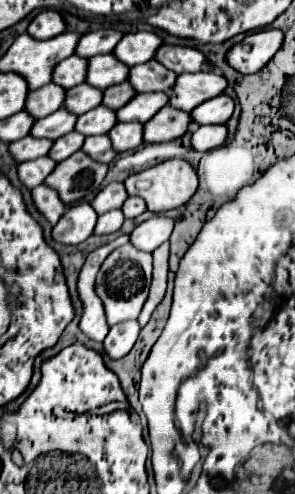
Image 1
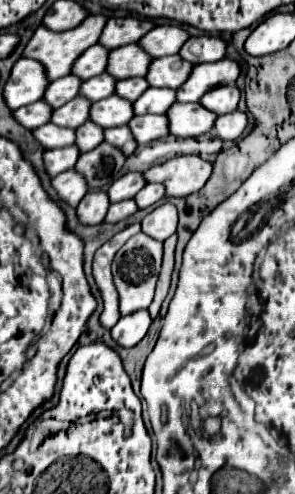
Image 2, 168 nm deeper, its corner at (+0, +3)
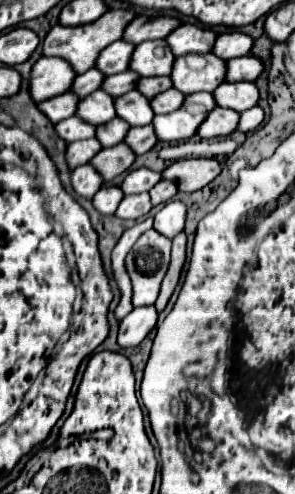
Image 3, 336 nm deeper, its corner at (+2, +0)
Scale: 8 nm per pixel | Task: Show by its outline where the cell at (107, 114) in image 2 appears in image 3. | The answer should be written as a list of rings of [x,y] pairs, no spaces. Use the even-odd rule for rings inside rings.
[[[126,92],[124,96],[114,98],[114,110],[116,116],[130,126],[146,126],[154,118],[154,112],[150,112],[150,100],[144,98],[138,92]]]

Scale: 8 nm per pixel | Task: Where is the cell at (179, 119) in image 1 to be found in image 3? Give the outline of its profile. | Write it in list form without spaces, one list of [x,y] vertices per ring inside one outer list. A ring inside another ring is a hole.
[[[214,108],[208,112],[206,120],[198,126],[196,136],[200,138],[214,138],[214,136],[226,136],[236,130],[238,124],[238,112],[230,112],[228,108]]]

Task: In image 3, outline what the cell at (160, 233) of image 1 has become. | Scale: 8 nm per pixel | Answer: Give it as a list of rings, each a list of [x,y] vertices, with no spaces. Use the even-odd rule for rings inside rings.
[[[170,200],[154,216],[154,230],[166,238],[174,238],[184,230],[184,218],[186,218],[186,206],[180,200]]]

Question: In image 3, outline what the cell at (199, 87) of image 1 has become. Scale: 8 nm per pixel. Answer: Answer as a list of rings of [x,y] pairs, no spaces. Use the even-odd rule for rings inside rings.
[[[242,56],[226,62],[226,76],[224,82],[242,82],[242,80],[256,80],[256,76],[264,70],[262,62],[254,56]]]

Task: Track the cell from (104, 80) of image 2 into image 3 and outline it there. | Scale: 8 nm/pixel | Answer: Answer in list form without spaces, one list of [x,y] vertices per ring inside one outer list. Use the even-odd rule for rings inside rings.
[[[126,70],[126,72],[122,72],[122,74],[106,76],[106,78],[102,80],[102,84],[100,84],[100,90],[108,92],[112,98],[114,98],[114,96],[122,96],[122,94],[134,90],[134,80],[136,80],[134,72],[128,72],[128,70]]]

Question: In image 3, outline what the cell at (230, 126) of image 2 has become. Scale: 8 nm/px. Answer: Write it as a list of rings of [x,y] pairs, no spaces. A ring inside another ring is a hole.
[[[254,106],[254,108],[250,108],[250,110],[246,110],[246,112],[240,114],[240,120],[238,120],[236,130],[238,130],[238,132],[244,132],[244,134],[246,134],[246,132],[254,132],[254,130],[262,124],[262,120],[264,120],[262,108]]]

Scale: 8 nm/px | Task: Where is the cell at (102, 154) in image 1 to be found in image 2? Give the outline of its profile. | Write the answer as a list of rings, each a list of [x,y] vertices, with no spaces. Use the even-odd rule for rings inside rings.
[[[128,125],[106,129],[104,137],[106,137],[106,143],[112,143],[112,145],[120,147],[126,155],[132,155],[134,149],[136,149],[136,139],[132,137],[132,131],[128,129]]]

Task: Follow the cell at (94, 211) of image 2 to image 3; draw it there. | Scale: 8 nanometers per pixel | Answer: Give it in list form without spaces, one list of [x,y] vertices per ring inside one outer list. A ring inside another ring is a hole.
[[[102,186],[102,188],[94,194],[94,198],[92,198],[92,206],[94,206],[100,214],[110,216],[110,214],[116,212],[116,208],[118,208],[118,204],[120,204],[122,198],[124,198],[124,194],[122,194],[122,190],[120,190],[118,186]]]

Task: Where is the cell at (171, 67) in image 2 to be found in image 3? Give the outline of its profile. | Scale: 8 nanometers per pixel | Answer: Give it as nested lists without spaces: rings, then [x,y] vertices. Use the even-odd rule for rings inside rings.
[[[204,54],[202,58],[206,60],[206,66],[200,70],[190,68],[184,56],[174,60],[170,80],[176,90],[180,90],[184,94],[192,94],[192,92],[200,92],[200,90],[212,92],[222,82],[226,62],[218,60],[214,54]]]

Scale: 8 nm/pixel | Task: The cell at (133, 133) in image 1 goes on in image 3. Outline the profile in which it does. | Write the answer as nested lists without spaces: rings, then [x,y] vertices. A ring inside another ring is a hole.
[[[194,92],[184,98],[184,104],[162,116],[154,116],[152,126],[158,142],[172,142],[184,140],[196,134],[196,126],[206,118],[206,112],[214,108],[212,92]]]

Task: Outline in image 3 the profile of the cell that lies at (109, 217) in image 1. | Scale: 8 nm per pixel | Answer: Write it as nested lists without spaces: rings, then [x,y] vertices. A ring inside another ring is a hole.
[[[148,192],[144,194],[138,194],[138,196],[126,196],[118,210],[116,210],[116,216],[122,218],[122,220],[138,220],[142,216],[146,216],[150,212],[152,204],[150,204],[150,196]]]

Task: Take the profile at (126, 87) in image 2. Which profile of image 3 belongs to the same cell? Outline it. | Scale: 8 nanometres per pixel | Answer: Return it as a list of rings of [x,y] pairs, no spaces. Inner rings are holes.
[[[158,76],[158,78],[140,78],[136,82],[136,90],[146,96],[146,98],[154,98],[156,94],[160,94],[162,90],[170,88],[170,78],[168,76]]]

